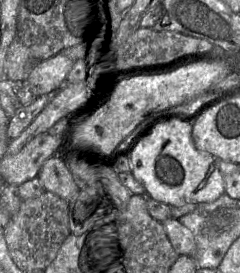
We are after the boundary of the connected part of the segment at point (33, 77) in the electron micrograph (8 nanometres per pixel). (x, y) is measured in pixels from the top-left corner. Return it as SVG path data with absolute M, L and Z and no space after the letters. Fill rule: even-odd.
M58 53L35 66L24 84L35 97L57 92L64 86L73 64L73 60Z

